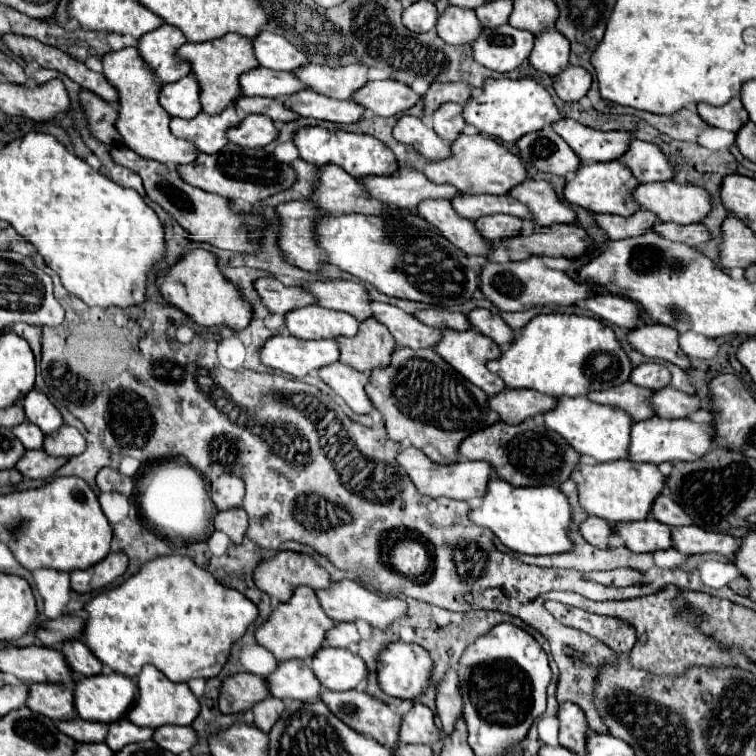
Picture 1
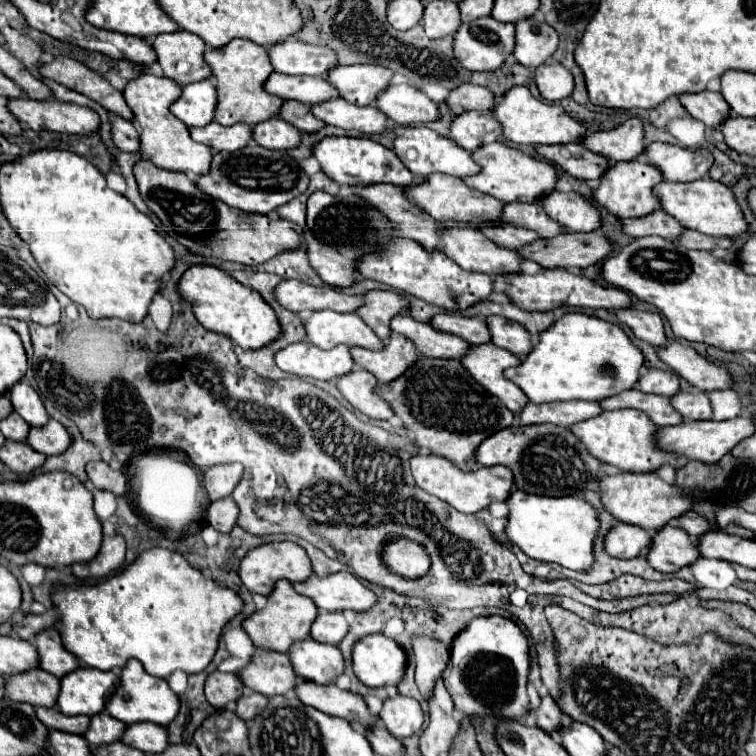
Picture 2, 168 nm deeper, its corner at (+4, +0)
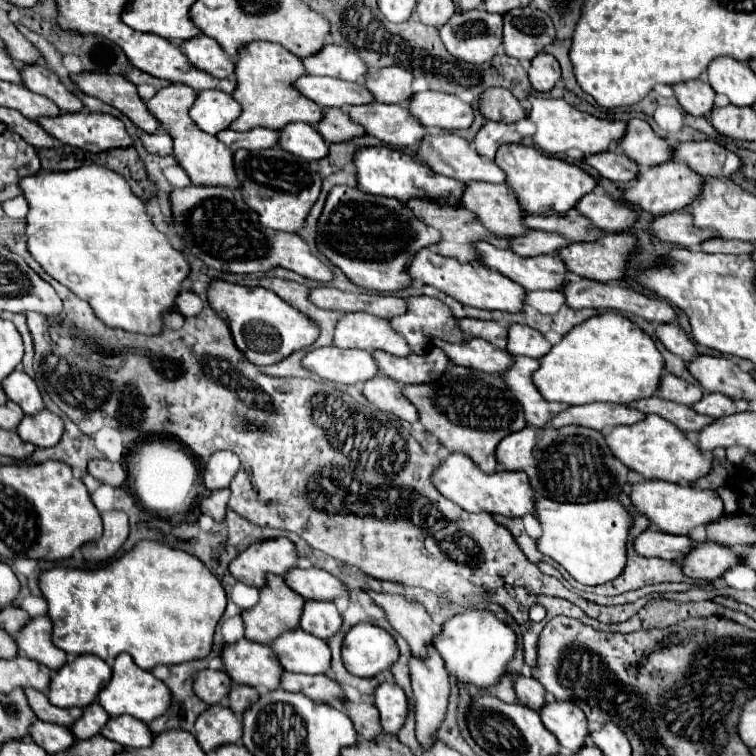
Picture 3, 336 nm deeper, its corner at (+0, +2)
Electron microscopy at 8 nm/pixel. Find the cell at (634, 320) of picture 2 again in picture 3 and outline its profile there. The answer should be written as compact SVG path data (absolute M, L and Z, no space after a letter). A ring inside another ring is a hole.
M676 323L658 325L656 335L658 335L658 339L666 345L668 351L672 351L674 355L682 357L686 363L690 363L692 359L696 359L698 351L696 351L694 341L692 341Z

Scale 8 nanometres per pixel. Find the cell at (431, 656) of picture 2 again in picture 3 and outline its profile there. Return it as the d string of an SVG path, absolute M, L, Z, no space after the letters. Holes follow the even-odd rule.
M366 589L366 593L386 613L392 629L396 629L408 641L412 653L424 657L424 649L428 643L432 643L432 635L440 633L440 625L430 619L424 605L402 595L376 593L372 589Z

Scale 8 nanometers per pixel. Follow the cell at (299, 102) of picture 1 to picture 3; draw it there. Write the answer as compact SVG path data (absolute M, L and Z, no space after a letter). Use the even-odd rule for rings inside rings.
M370 103L348 109L350 117L360 123L368 135L394 147L418 145L428 129L404 105Z

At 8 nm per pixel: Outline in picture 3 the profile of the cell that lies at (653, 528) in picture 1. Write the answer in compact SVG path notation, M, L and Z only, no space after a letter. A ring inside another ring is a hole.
M696 543L694 549L680 561L684 575L694 579L720 579L728 569L742 565L740 555L730 547L716 543Z

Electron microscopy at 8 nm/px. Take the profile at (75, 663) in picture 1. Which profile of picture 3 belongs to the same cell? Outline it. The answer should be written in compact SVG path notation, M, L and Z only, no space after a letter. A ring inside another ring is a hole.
M46 615L32 617L14 641L18 645L18 653L24 653L28 659L38 661L52 671L66 663L66 653L52 643L52 623Z

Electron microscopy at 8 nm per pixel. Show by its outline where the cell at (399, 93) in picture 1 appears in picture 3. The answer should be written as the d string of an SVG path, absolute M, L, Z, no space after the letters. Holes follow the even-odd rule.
M424 91L408 101L408 111L420 119L424 127L440 127L448 131L468 129L474 121L474 109L456 95Z

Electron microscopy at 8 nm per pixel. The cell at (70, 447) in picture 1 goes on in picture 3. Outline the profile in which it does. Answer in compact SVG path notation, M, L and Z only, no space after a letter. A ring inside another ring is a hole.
M42 409L36 415L24 415L16 433L36 447L54 447L64 433L64 423L56 413Z

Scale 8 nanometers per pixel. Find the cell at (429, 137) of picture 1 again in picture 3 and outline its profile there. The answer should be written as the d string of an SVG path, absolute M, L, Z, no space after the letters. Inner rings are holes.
M454 133L450 135L426 135L422 139L422 143L418 145L418 153L416 157L426 163L432 171L438 171L440 175L446 175L446 177L452 177L452 179L458 179L458 181L484 181L484 183L504 183L506 181L506 175L504 171L494 163L494 161L486 161L482 159L474 147L470 147L470 143Z

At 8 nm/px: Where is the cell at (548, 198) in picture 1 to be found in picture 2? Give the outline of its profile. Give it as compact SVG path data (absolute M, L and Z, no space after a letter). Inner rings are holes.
M554 189L540 199L540 205L566 231L594 231L600 227L598 209L574 191Z

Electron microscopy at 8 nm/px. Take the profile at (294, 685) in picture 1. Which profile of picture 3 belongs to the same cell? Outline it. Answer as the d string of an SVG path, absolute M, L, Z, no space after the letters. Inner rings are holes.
M248 639L224 643L220 657L224 661L224 671L234 683L250 685L258 691L272 691L280 685L280 675L284 671L268 645Z

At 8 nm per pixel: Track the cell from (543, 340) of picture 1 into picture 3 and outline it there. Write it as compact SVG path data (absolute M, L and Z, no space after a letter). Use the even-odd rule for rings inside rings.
M606 311L598 317L592 317L572 329L564 339L550 349L548 355L540 359L540 369L532 375L536 387L542 397L548 401L558 401L566 405L586 405L586 403L622 403L628 405L638 399L654 397L662 379L664 357L658 351L654 339L646 335L636 323L632 323L626 315L616 311Z

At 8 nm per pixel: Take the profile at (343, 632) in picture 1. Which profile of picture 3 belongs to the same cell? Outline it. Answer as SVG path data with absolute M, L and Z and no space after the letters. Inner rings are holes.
M306 601L300 617L300 627L320 639L330 639L342 625L342 617L330 601Z

